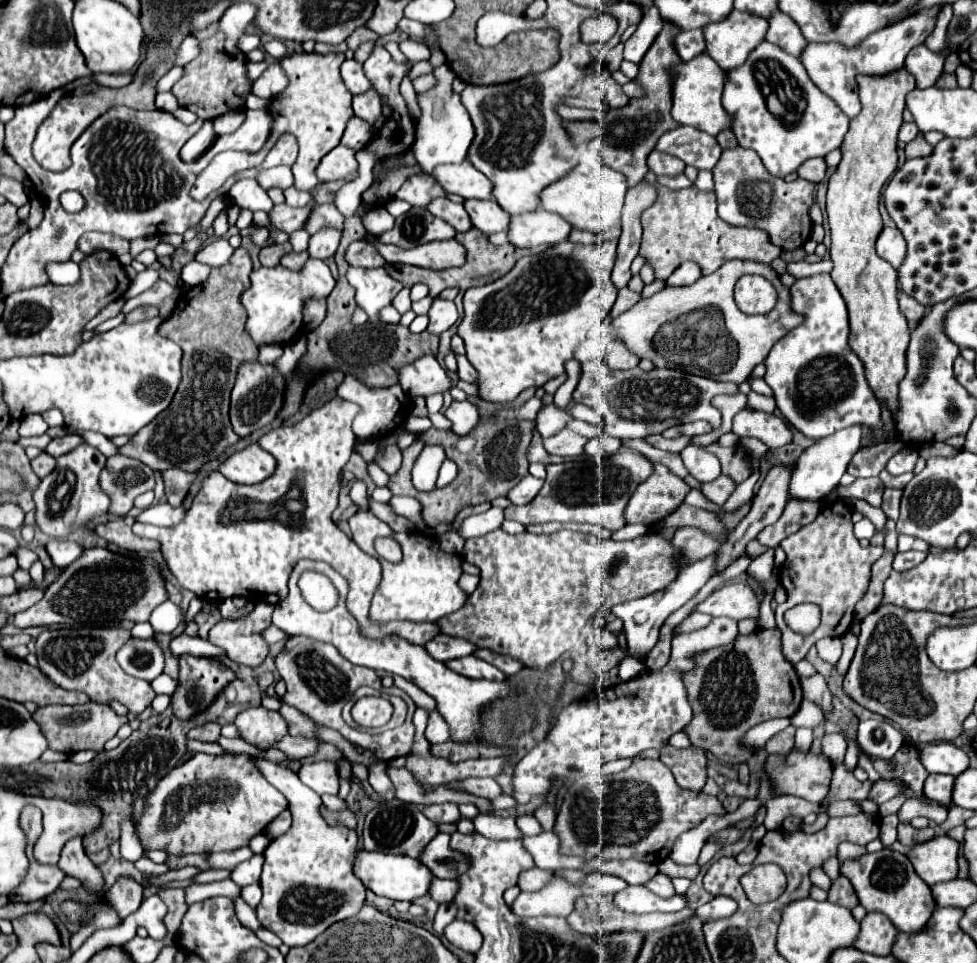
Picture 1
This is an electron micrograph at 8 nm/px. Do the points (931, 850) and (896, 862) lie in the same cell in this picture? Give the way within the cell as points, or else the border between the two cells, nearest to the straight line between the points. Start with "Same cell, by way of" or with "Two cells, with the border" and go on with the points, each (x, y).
Two cells, with the border (907, 855), (910, 858), (910, 861), (912, 862), (912, 865), (914, 866), (916, 873), (918, 873), (918, 875), (931, 888)

